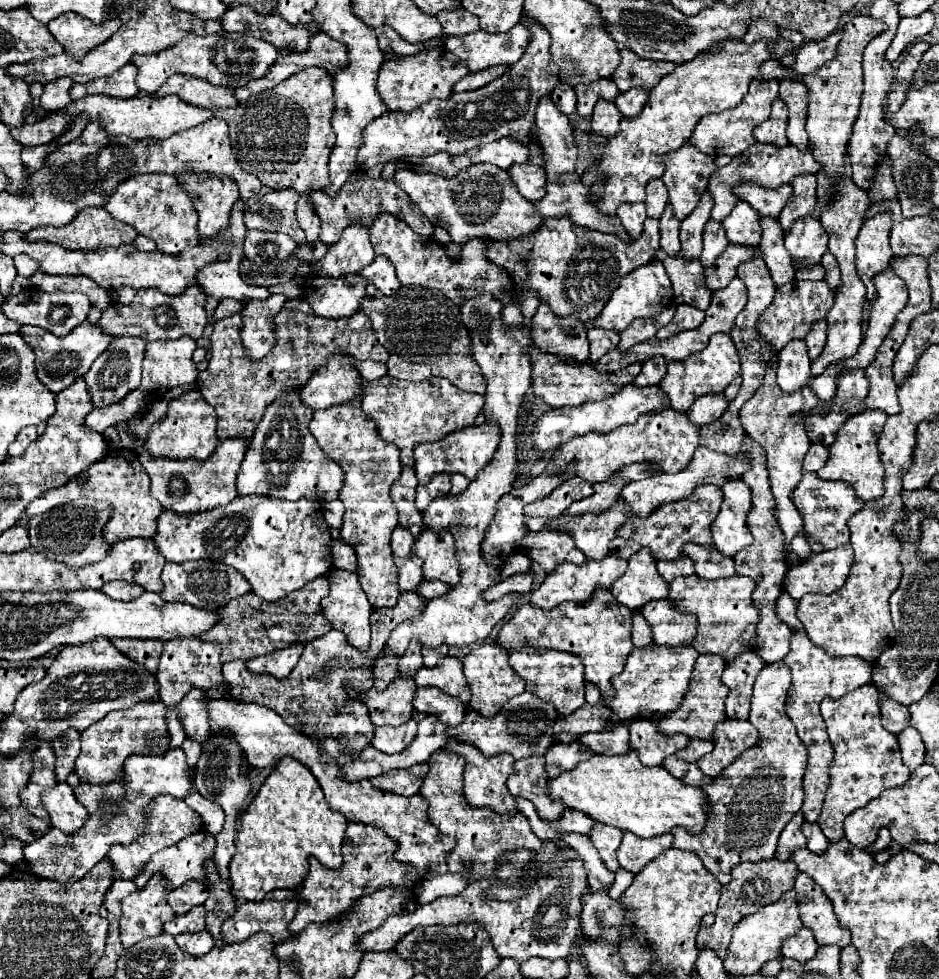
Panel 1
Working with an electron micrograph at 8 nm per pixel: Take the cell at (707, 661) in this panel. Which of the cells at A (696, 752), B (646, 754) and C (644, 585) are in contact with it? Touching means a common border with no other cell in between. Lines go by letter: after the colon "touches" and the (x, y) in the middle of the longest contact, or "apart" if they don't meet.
A: touches (701, 739)
B: touches (671, 734)
C: apart

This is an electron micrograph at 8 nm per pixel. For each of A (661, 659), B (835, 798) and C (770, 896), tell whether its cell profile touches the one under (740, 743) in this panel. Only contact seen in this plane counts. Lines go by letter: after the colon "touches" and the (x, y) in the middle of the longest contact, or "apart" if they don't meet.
A: apart
B: apart
C: apart

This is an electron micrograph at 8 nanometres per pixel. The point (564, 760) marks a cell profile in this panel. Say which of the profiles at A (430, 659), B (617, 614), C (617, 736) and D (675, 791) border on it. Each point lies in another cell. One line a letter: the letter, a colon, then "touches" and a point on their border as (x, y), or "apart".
A: apart
B: apart
C: touches (585, 746)
D: touches (571, 768)

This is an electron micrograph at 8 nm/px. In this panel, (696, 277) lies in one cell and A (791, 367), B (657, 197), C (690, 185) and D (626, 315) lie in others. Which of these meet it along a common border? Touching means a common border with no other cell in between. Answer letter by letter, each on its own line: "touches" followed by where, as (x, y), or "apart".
A: apart
B: apart
C: apart
D: touches (668, 278)

